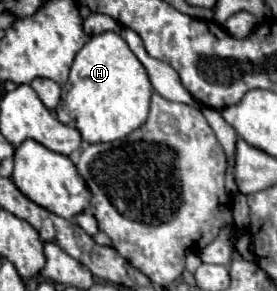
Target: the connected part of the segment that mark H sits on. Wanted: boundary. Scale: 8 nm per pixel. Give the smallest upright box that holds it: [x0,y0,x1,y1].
[56,32,152,142]

